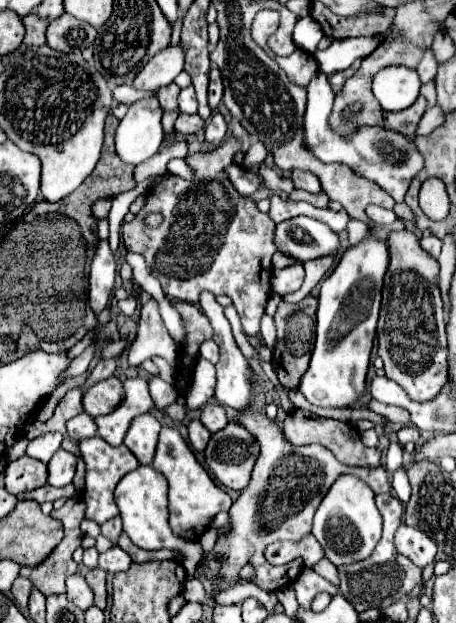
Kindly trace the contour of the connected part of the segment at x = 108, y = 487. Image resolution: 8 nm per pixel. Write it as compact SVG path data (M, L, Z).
M92 436L92 438L82 440L78 444L78 448L80 448L82 458L86 462L86 486L82 492L82 500L86 504L86 518L94 520L96 524L104 524L106 520L118 516L118 508L116 508L114 496L112 496L116 484L120 482L122 476L126 476L130 470L136 470L140 464L136 460L136 456L124 444L114 448L108 442L104 442L100 436Z

